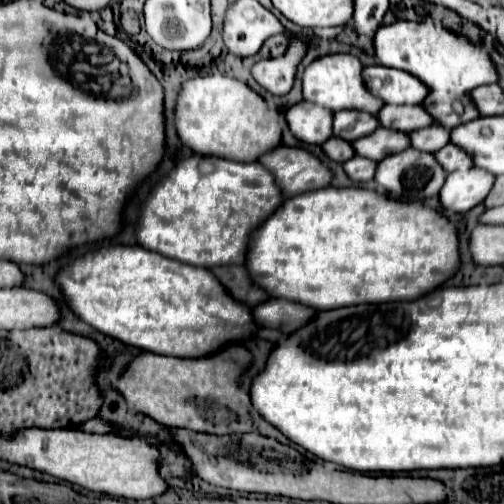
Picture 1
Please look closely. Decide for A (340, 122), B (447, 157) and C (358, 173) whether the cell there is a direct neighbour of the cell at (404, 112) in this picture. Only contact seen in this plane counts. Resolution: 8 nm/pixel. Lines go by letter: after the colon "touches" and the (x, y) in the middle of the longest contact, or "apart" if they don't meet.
A: touches (377, 119)
B: apart
C: apart

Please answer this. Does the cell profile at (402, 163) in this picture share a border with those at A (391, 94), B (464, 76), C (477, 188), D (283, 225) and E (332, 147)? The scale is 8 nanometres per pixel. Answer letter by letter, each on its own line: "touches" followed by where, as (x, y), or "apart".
A: apart
B: apart
C: touches (442, 184)
D: touches (401, 199)
E: apart

